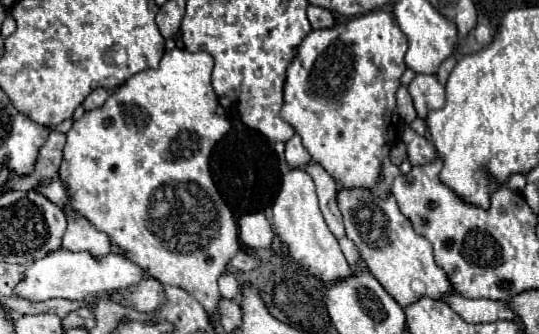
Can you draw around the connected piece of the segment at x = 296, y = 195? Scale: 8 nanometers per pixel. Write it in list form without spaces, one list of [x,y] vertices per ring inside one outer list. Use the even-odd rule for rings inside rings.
[[[287,169],[281,181],[281,191],[273,203],[273,227],[279,239],[287,245],[289,255],[305,269],[307,275],[315,277],[321,285],[331,285],[341,277],[351,275],[351,267],[343,257],[337,239],[325,225],[325,219],[319,211],[317,193],[313,179],[305,169]]]

